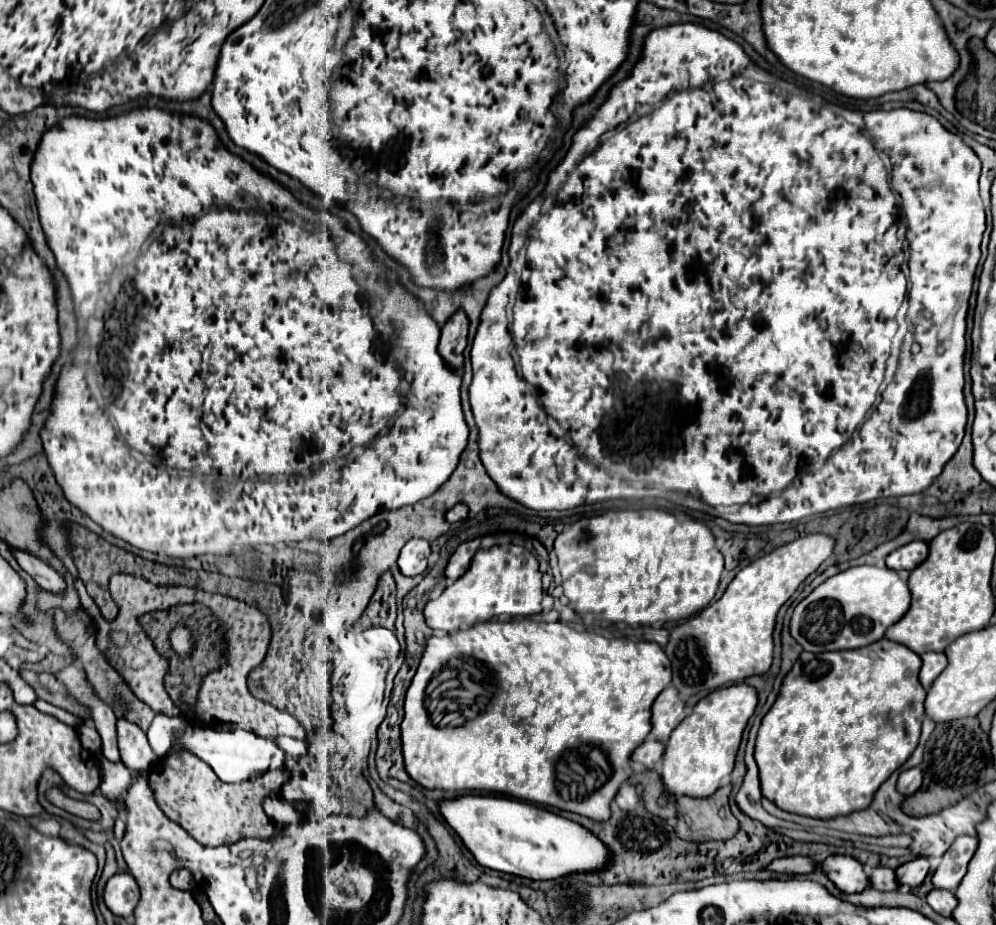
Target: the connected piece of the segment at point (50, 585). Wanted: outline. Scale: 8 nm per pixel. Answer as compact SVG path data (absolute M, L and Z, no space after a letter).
M14 550L14 556L16 556L20 568L26 570L42 590L46 590L50 594L64 594L66 592L64 578L54 568L50 568L46 562L42 562L40 558L34 558L32 554L22 552L22 550Z

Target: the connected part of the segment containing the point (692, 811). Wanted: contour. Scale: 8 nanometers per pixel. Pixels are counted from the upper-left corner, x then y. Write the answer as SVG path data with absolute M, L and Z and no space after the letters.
M726 784L716 790L710 798L678 798L678 824L676 834L678 838L686 838L686 842L708 842L708 840L728 840L738 832L738 820L732 816L728 806L732 786Z

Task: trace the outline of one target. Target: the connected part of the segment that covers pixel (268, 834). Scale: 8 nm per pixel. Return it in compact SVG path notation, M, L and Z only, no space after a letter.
M168 754L154 762L150 768L150 786L162 812L176 820L196 842L202 846L234 844L242 838L270 840L276 836L278 826L262 808L264 798L278 796L280 788L292 780L292 772L268 772L254 782L224 784L216 778L212 768L190 754Z

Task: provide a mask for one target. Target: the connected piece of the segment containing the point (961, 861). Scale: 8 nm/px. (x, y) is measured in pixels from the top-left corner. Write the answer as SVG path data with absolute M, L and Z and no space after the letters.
M958 836L942 856L940 866L932 874L932 884L954 892L966 874L966 866L978 848L978 840L972 836Z

